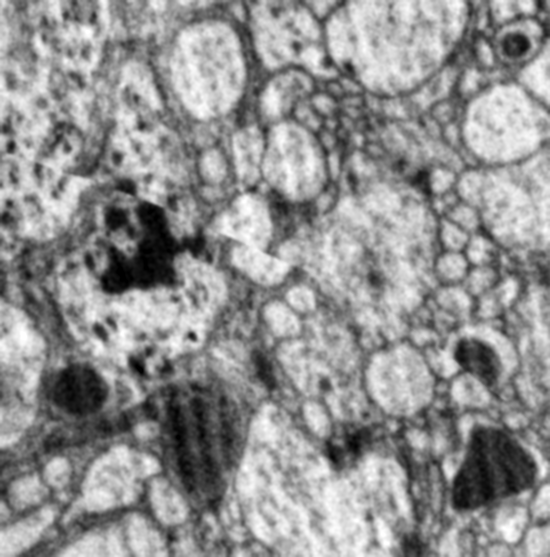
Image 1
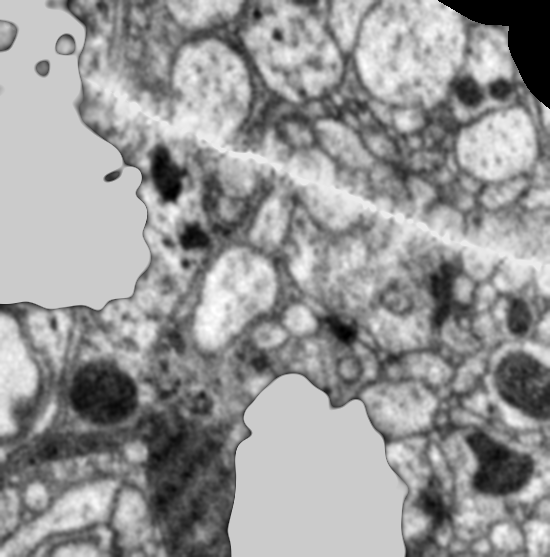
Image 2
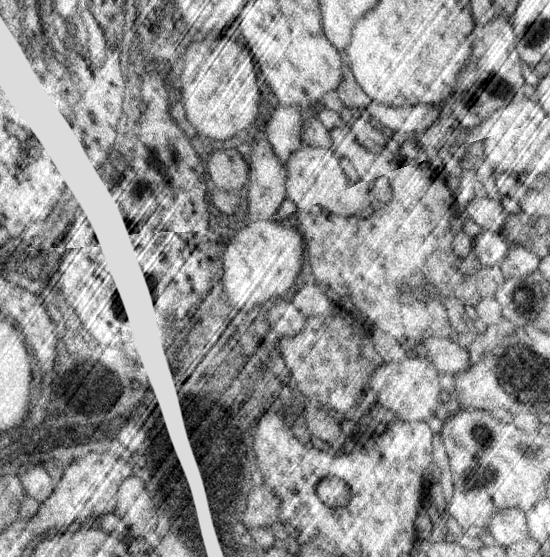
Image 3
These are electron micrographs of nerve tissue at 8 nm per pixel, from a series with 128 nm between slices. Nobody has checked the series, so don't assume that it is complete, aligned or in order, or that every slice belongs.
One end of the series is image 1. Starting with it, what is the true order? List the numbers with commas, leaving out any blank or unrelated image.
1, 3, 2

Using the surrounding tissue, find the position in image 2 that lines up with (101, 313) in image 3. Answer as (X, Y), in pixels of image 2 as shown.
(110, 315)

